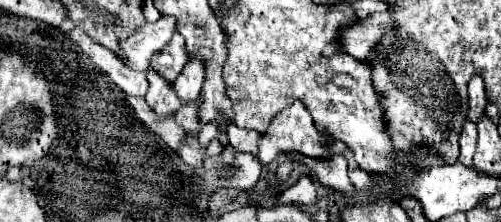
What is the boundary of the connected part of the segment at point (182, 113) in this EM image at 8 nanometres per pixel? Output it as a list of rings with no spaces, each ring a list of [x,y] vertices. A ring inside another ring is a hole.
[[[201,97],[193,99],[193,103],[181,103],[181,107],[177,109],[177,115],[173,115],[175,123],[179,123],[187,133],[189,131],[199,131],[199,123],[197,123],[197,103],[201,103]]]

